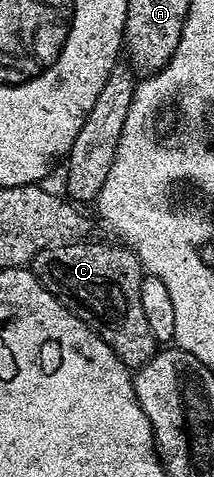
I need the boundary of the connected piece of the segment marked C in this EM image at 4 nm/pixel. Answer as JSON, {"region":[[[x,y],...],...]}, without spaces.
{"region":[[[74,241],[43,249],[31,262],[33,275],[67,309],[79,317],[99,336],[125,366],[136,369],[157,354],[159,344],[147,325],[143,304],[139,302],[139,285],[143,268],[135,252],[120,242],[89,243]]]}

